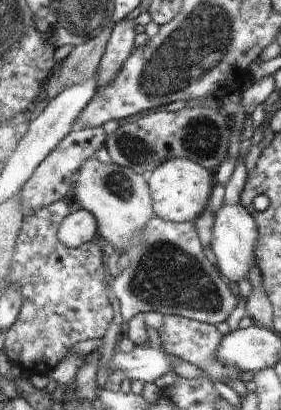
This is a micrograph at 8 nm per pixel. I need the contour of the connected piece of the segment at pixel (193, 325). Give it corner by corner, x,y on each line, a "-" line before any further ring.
177,314
165,315
163,324
159,326
157,331
164,351
179,357
183,361
189,361
189,363
197,365
215,382
217,379
233,379
233,381
239,379
240,369
231,367
231,365
223,365
223,363
217,361
217,347
219,347
224,335
218,331
216,325
192,320

